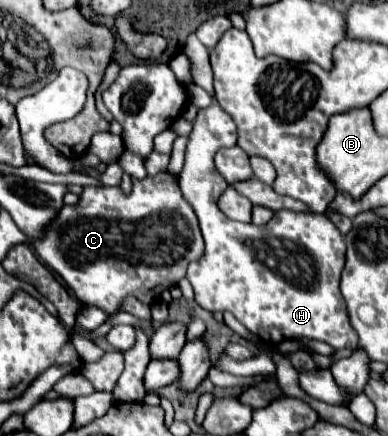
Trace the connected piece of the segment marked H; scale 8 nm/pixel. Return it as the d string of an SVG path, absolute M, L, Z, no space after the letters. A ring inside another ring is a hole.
M212 103L210 107L198 111L198 117L196 117L196 121L194 121L194 129L192 129L192 133L190 133L188 149L186 149L184 169L180 171L180 189L182 189L182 193L184 193L184 199L194 207L194 211L196 211L196 215L198 215L200 229L202 229L202 237L204 237L204 243L206 243L204 255L188 265L188 275L186 275L186 277L190 279L190 283L192 283L192 287L194 287L196 303L198 303L202 309L208 309L208 311L230 311L250 333L258 335L264 343L270 343L270 345L278 345L278 343L282 343L282 341L286 341L286 339L304 339L304 337L306 337L306 339L314 339L314 341L324 341L324 343L332 345L334 349L354 349L354 347L358 345L358 335L354 335L354 329L350 327L350 323L348 323L348 319L346 319L346 303L342 303L342 293L338 291L338 279L340 279L342 267L344 267L344 263L346 263L346 243L344 243L344 237L340 235L340 231L334 227L334 223L330 223L330 219L328 219L326 215L278 211L264 227L256 227L256 225L252 225L252 223L236 223L236 221L230 221L230 219L218 209L218 197L224 193L224 189L228 187L228 183L222 181L222 177L218 175L218 171L216 171L216 167L214 167L214 151L218 151L220 147L234 147L236 141L238 141L236 123L234 123L234 119L232 119L226 111L222 111L222 107L218 107L218 103ZM266 237L276 237L276 239L282 239L284 243L286 243L286 241L292 241L294 245L286 243L286 245L280 247L280 245L274 245L272 241L268 243ZM260 259L274 259L274 271L272 271L272 267L268 267L268 265L262 263Z

